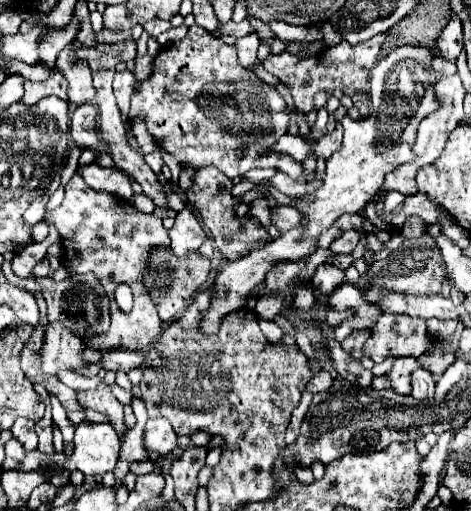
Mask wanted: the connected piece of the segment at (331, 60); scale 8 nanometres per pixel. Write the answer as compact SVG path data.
M382 32L356 46L342 40L338 46L326 48L322 54L316 54L310 58L296 58L290 52L284 52L278 56L268 56L264 60L264 68L270 74L274 74L276 78L280 78L284 84L288 84L292 98L296 102L296 108L302 110L304 114L312 110L312 100L314 100L316 92L342 90L346 96L350 96L354 100L354 106L358 106L366 116L368 114L368 76L370 76L370 70L378 62L378 54L380 54L380 48L384 46L386 38L388 38L388 32Z

